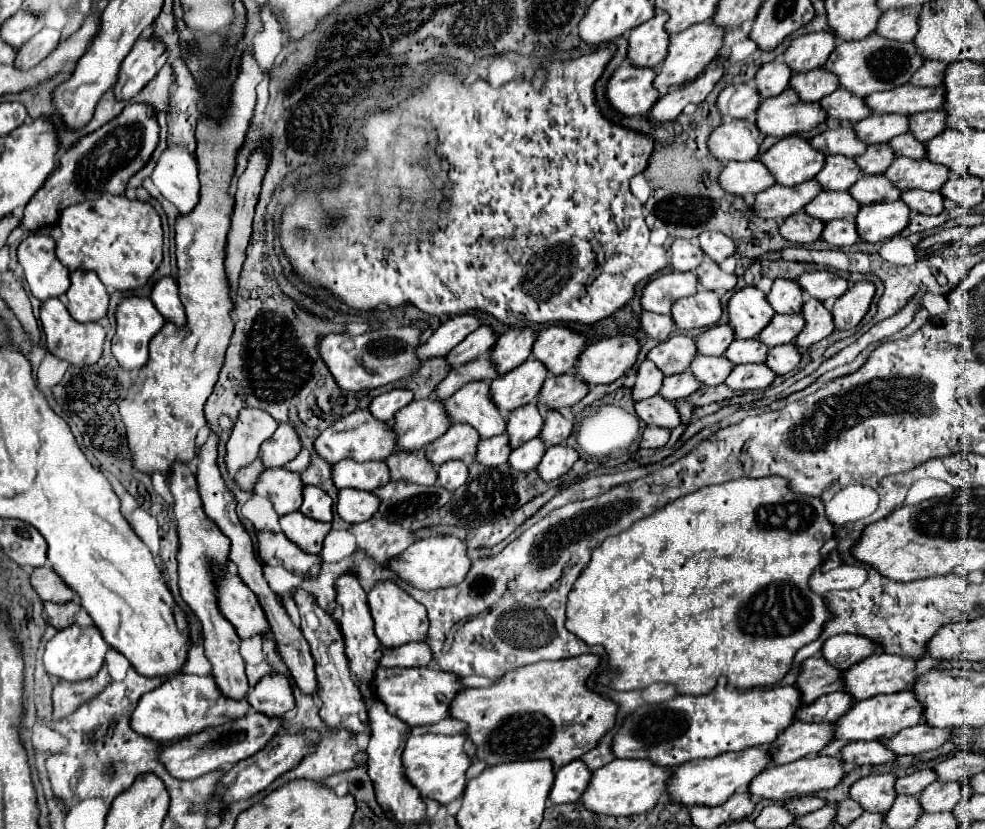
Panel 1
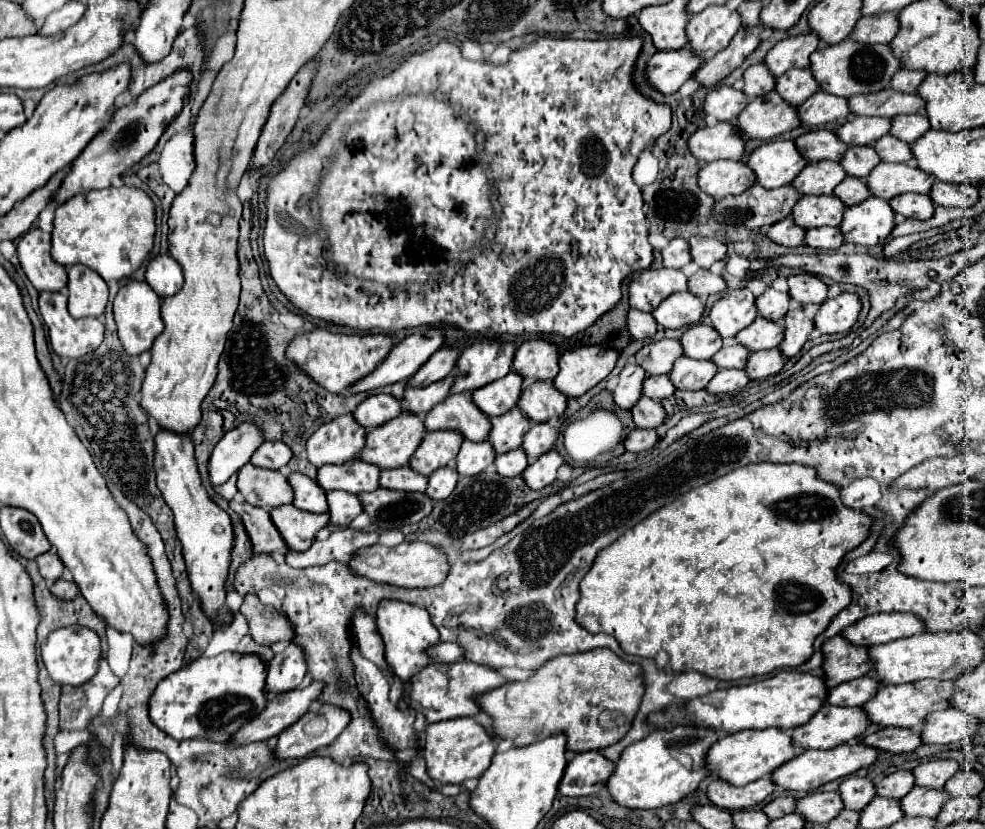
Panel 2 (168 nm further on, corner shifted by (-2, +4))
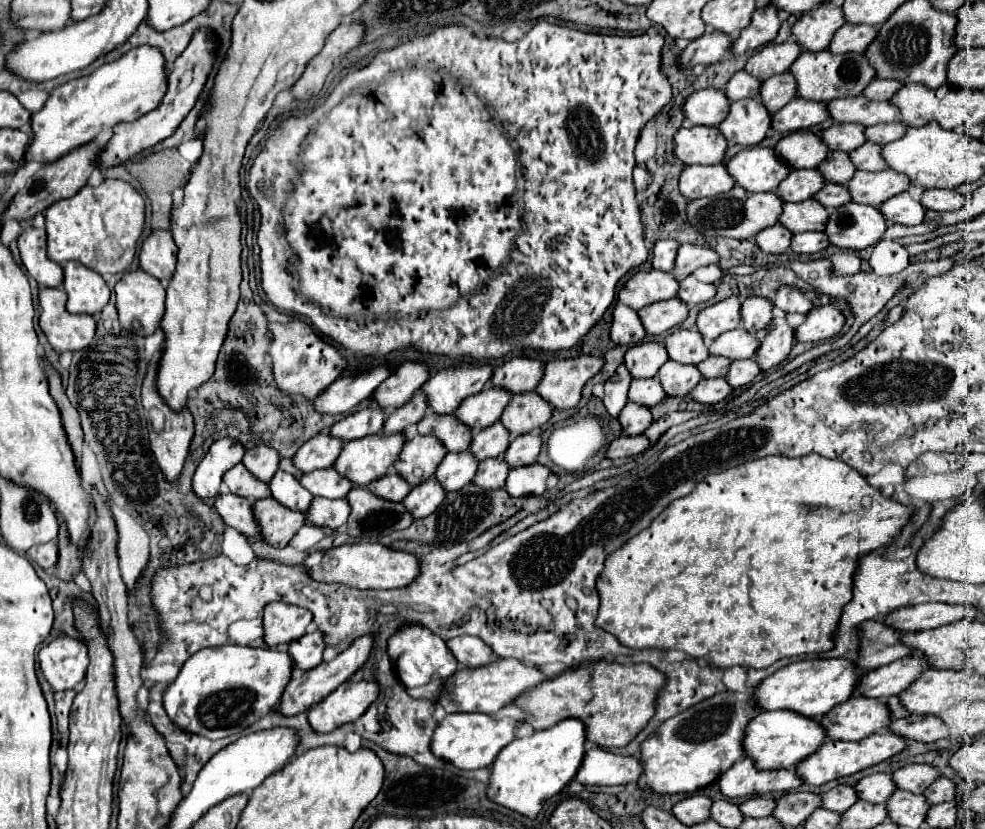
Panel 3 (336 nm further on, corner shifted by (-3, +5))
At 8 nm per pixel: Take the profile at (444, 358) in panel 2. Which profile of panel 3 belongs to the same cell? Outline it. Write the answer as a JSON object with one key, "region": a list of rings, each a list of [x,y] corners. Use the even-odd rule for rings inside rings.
{"region":[[[404,362],[390,378],[386,378],[374,392],[374,400],[382,408],[398,408],[424,386],[430,370],[422,362]]]}

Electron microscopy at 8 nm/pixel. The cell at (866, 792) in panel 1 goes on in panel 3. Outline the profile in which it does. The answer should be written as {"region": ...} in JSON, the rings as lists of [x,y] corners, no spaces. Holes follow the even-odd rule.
{"region":[[[838,784],[832,790],[824,792],[822,796],[822,808],[834,810],[834,812],[846,812],[854,802],[858,800],[858,794],[852,786]]]}

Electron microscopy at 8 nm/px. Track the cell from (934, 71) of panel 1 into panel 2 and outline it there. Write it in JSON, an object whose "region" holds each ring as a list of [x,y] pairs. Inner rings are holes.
{"region":[[[897,71],[893,75],[893,81],[889,83],[889,89],[893,91],[899,91],[899,93],[915,93],[917,91],[917,85],[921,85],[921,81],[925,79],[927,73],[921,73],[921,71]]]}

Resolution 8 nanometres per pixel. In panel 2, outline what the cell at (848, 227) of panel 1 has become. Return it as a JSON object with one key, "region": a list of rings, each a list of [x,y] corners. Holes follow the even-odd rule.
{"region":[[[817,227],[805,233],[805,245],[815,247],[815,249],[833,251],[843,245],[843,237],[841,237],[839,227]]]}

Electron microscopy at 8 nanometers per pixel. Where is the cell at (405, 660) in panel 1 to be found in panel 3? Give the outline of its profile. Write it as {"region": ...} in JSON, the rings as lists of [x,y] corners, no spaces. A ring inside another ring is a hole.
{"region":[[[456,636],[450,638],[446,644],[458,664],[464,668],[478,668],[496,660],[494,652],[490,652],[490,648],[476,636]]]}

